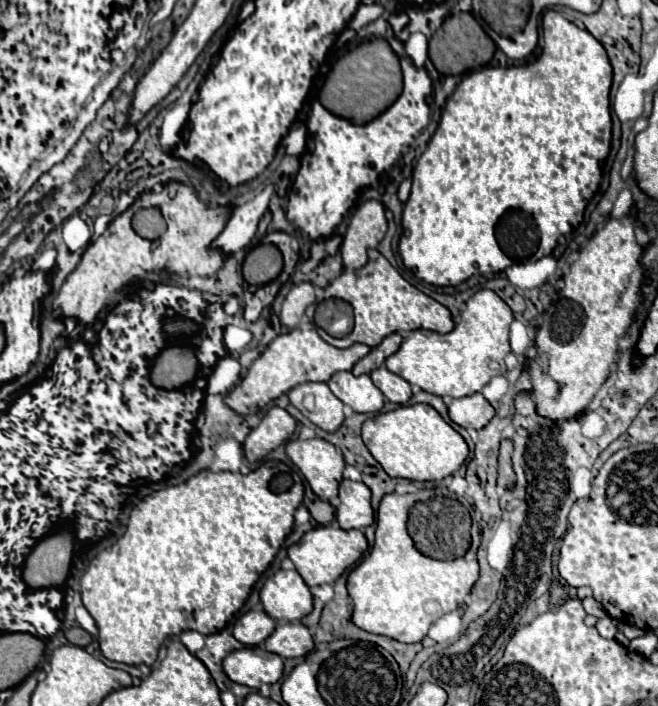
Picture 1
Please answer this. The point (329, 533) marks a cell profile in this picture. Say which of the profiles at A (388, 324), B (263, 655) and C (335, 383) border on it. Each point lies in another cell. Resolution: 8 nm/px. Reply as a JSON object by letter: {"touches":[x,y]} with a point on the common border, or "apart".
{"A":"apart","B":"apart","C":"apart"}

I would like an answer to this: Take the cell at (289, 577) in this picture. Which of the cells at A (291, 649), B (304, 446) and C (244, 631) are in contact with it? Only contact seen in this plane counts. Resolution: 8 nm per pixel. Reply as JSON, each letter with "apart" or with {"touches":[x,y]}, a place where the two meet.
{"A":{"touches":[289,621]},"B":"apart","C":{"touches":[268,614]}}

